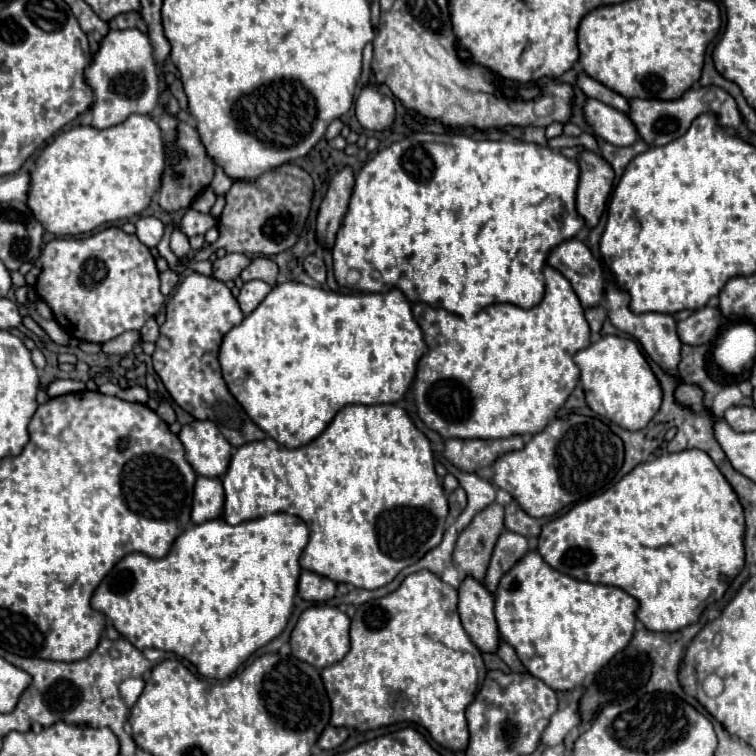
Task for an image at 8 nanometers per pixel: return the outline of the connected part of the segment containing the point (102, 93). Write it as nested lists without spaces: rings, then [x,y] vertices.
[[[109,30],[99,42],[91,64],[85,68],[85,82],[93,90],[93,128],[111,128],[131,114],[153,112],[159,98],[159,78],[147,34],[139,30]]]

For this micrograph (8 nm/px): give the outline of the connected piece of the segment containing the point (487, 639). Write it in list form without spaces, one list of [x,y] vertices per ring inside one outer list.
[[[465,576],[459,586],[459,616],[465,632],[481,652],[497,650],[497,622],[493,616],[493,594],[473,576]]]

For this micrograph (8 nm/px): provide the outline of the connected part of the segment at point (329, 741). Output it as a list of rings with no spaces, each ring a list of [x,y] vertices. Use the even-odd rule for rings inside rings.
[[[327,726],[319,740],[317,740],[317,746],[323,748],[323,750],[331,750],[331,748],[337,748],[339,744],[343,744],[347,738],[347,730],[345,728],[335,728],[335,726]]]

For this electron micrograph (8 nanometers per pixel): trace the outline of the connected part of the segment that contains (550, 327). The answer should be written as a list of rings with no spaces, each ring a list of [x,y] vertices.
[[[545,266],[543,272],[545,272],[545,282],[547,282],[545,298],[541,300],[541,304],[537,304],[531,310],[519,308],[515,304],[493,304],[493,306],[487,306],[485,310],[481,310],[477,316],[473,316],[469,320],[461,320],[459,316],[453,316],[453,314],[449,314],[445,310],[435,310],[435,308],[431,308],[425,302],[417,302],[417,304],[411,306],[413,318],[417,320],[419,328],[423,330],[423,338],[425,338],[425,346],[427,346],[427,352],[419,360],[417,374],[415,374],[415,380],[413,380],[413,394],[415,394],[417,414],[425,422],[425,426],[429,426],[431,430],[439,432],[445,440],[447,438],[483,438],[485,440],[485,438],[509,438],[509,436],[517,436],[517,434],[521,436],[521,434],[543,432],[547,422],[549,422],[549,418],[553,418],[557,414],[557,410],[565,404],[565,400],[573,392],[573,388],[575,388],[575,384],[579,380],[579,368],[575,366],[573,356],[575,356],[577,350],[589,346],[589,324],[587,324],[587,320],[583,316],[581,302],[579,302],[577,294],[573,292],[569,280],[561,272],[551,268],[551,266]]]

